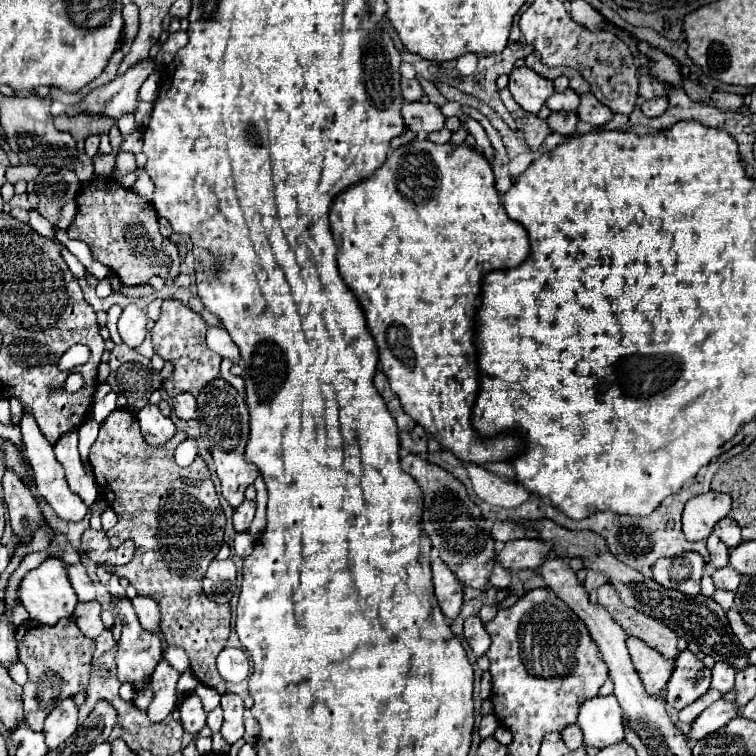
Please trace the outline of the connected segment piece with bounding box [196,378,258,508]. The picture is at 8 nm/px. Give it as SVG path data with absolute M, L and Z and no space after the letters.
M218 378L204 392L196 398L198 400L198 422L200 422L200 436L206 444L206 448L214 456L216 474L222 484L222 496L230 502L230 506L240 506L244 502L244 492L250 484L254 484L258 476L258 468L244 460L244 448L250 434L250 422L248 422L248 406L246 400L236 392L234 386L230 386L226 380Z

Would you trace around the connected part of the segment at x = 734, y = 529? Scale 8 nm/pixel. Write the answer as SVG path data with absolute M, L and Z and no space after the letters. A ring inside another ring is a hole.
M726 516L724 520L720 520L720 524L716 524L714 528L714 534L732 550L736 548L740 542L742 542L742 536L740 536L740 526L734 518Z

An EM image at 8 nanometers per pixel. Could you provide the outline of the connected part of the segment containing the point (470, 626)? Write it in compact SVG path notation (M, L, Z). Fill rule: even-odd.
M468 616L464 620L464 636L466 636L466 642L470 644L474 656L482 656L490 648L490 636L488 636L480 616Z

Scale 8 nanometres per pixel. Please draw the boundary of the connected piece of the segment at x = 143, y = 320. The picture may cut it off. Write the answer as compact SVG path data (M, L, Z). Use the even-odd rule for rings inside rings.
M136 304L126 306L118 320L118 332L124 340L124 344L130 348L140 346L148 334L146 324L148 324L148 316L140 306L136 306Z

